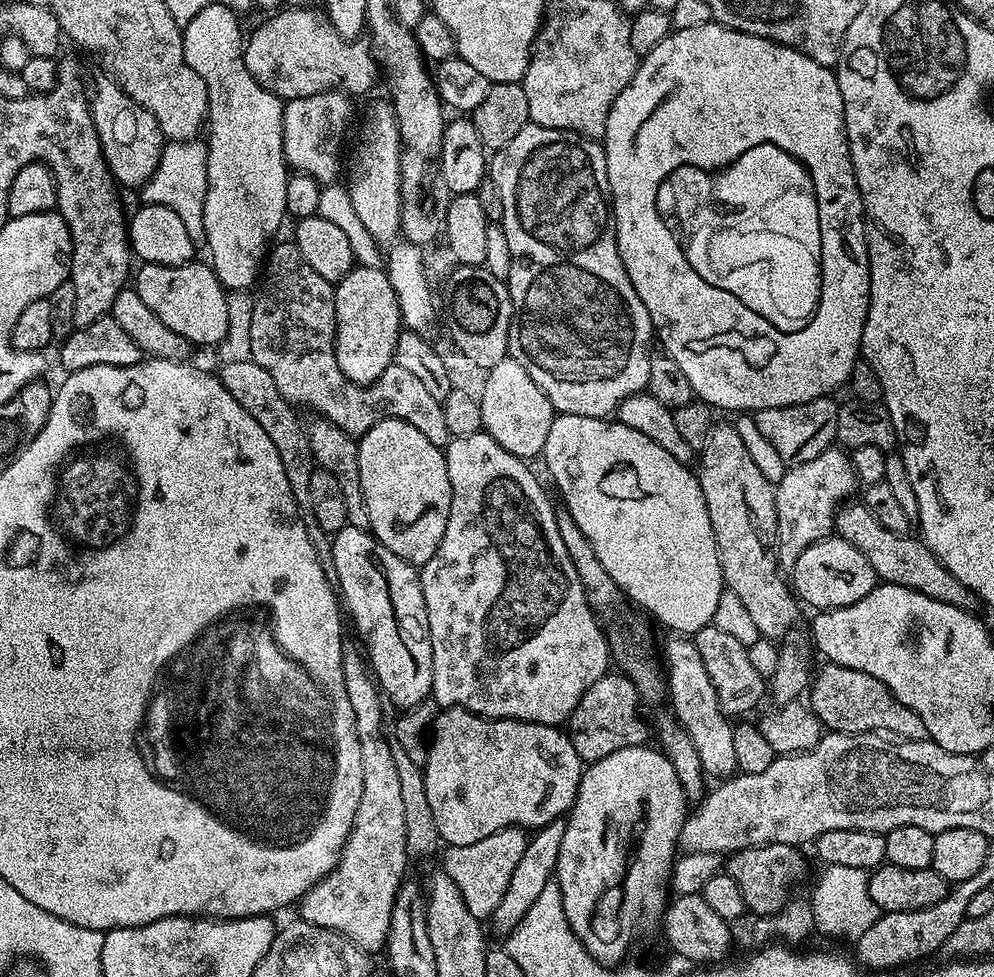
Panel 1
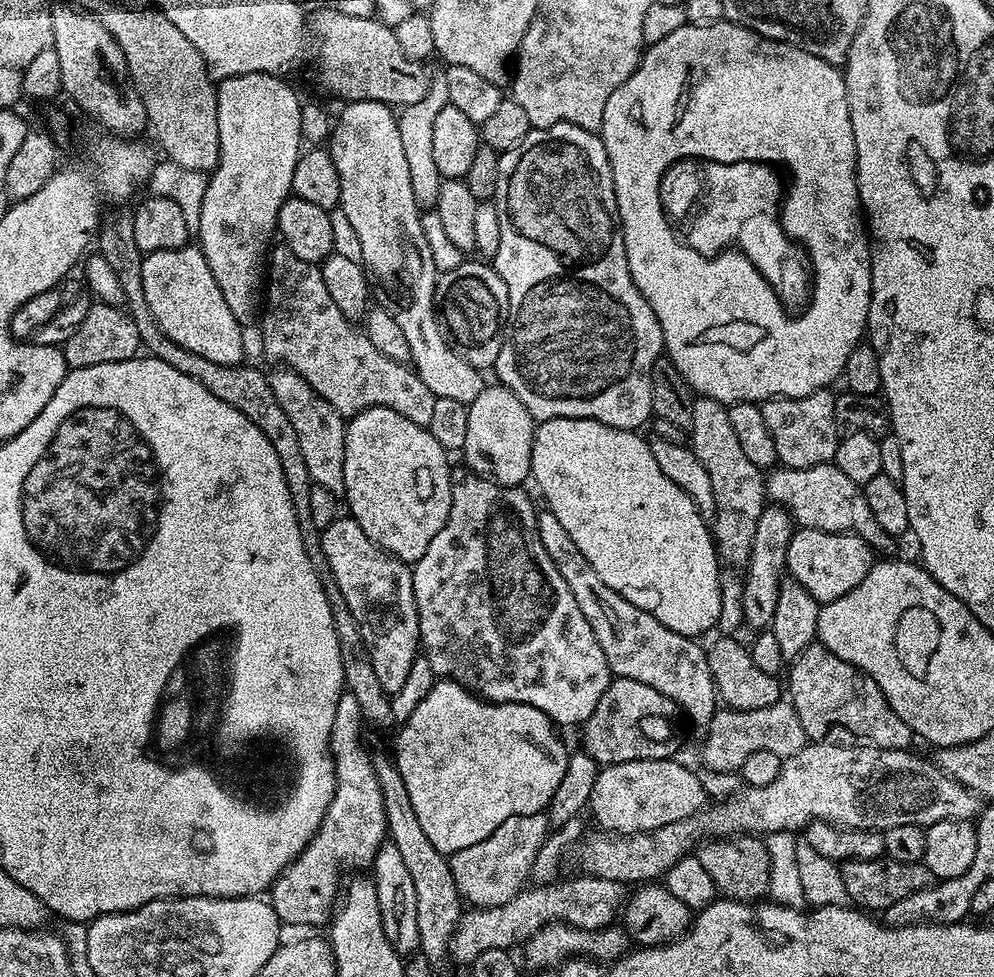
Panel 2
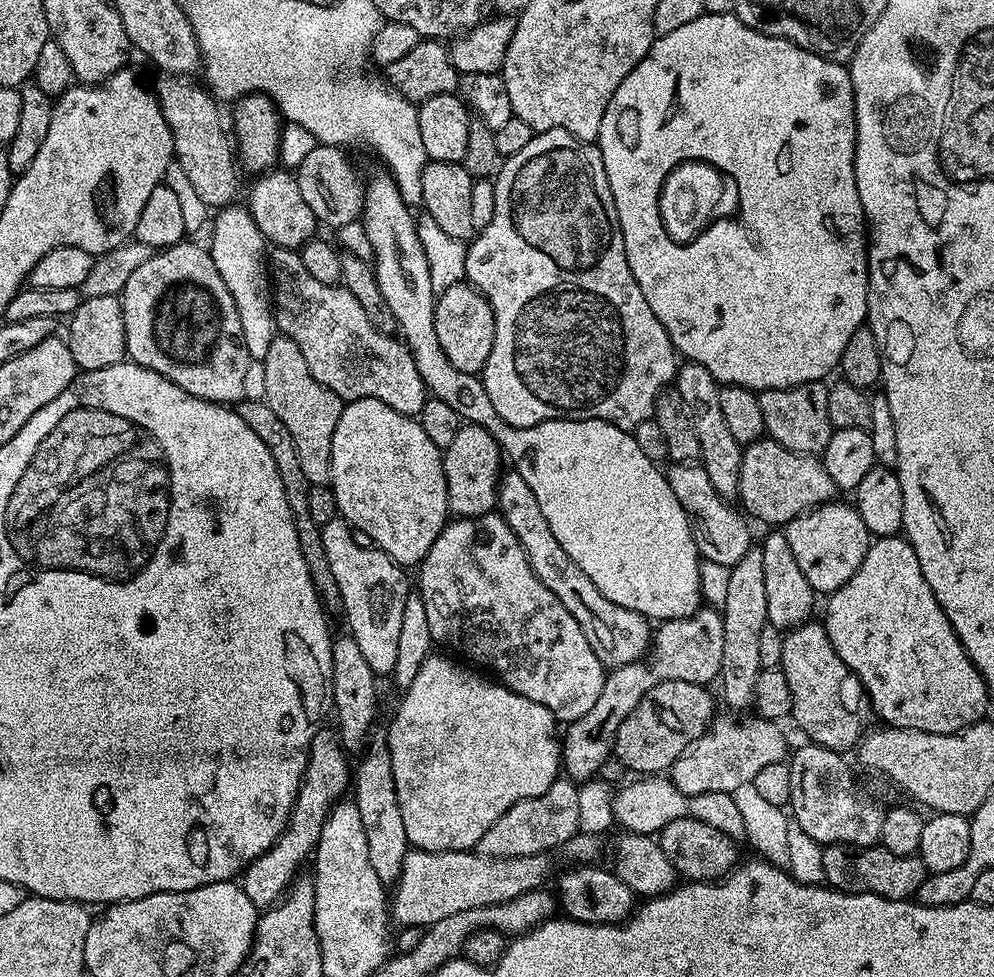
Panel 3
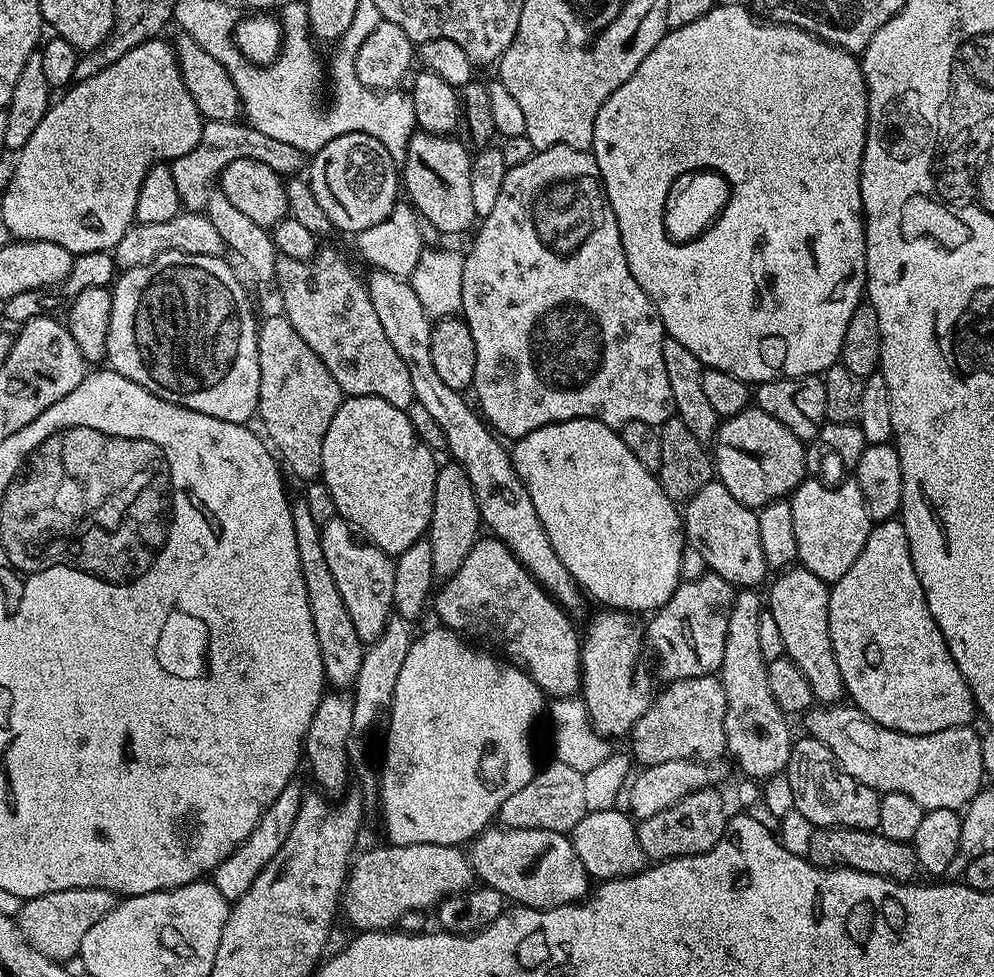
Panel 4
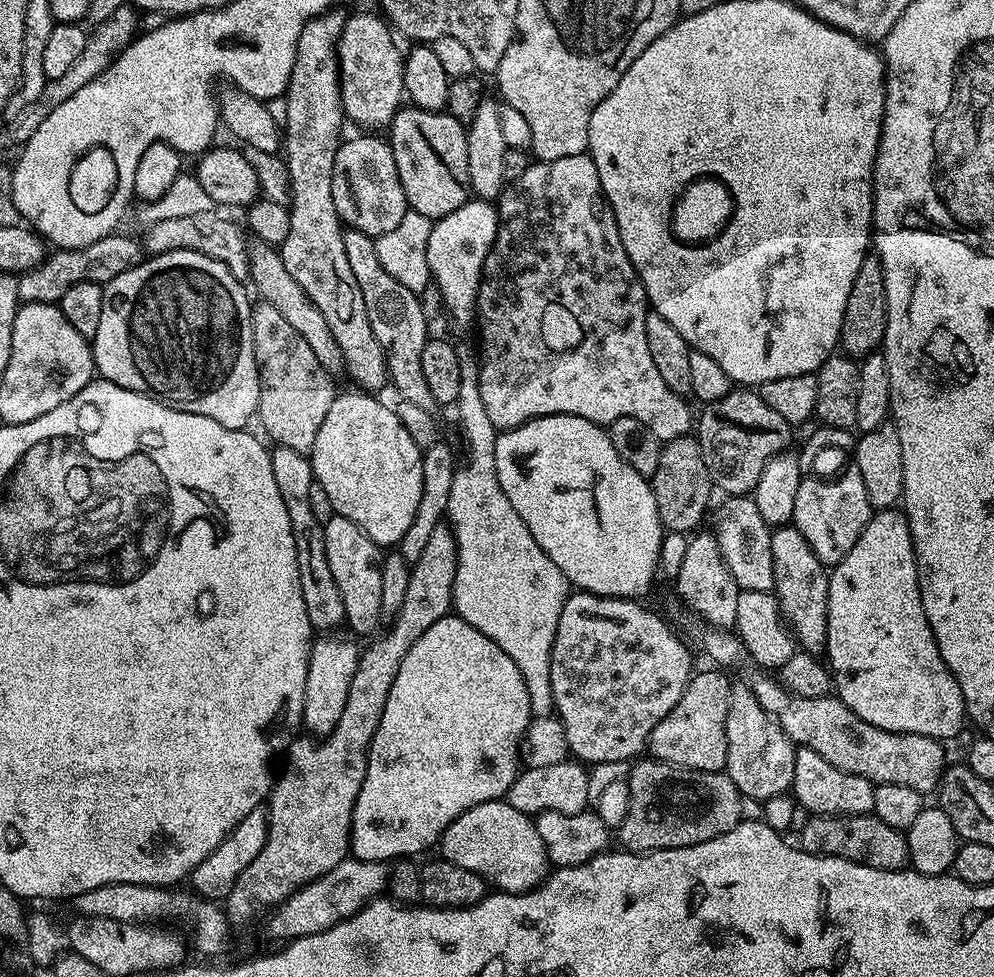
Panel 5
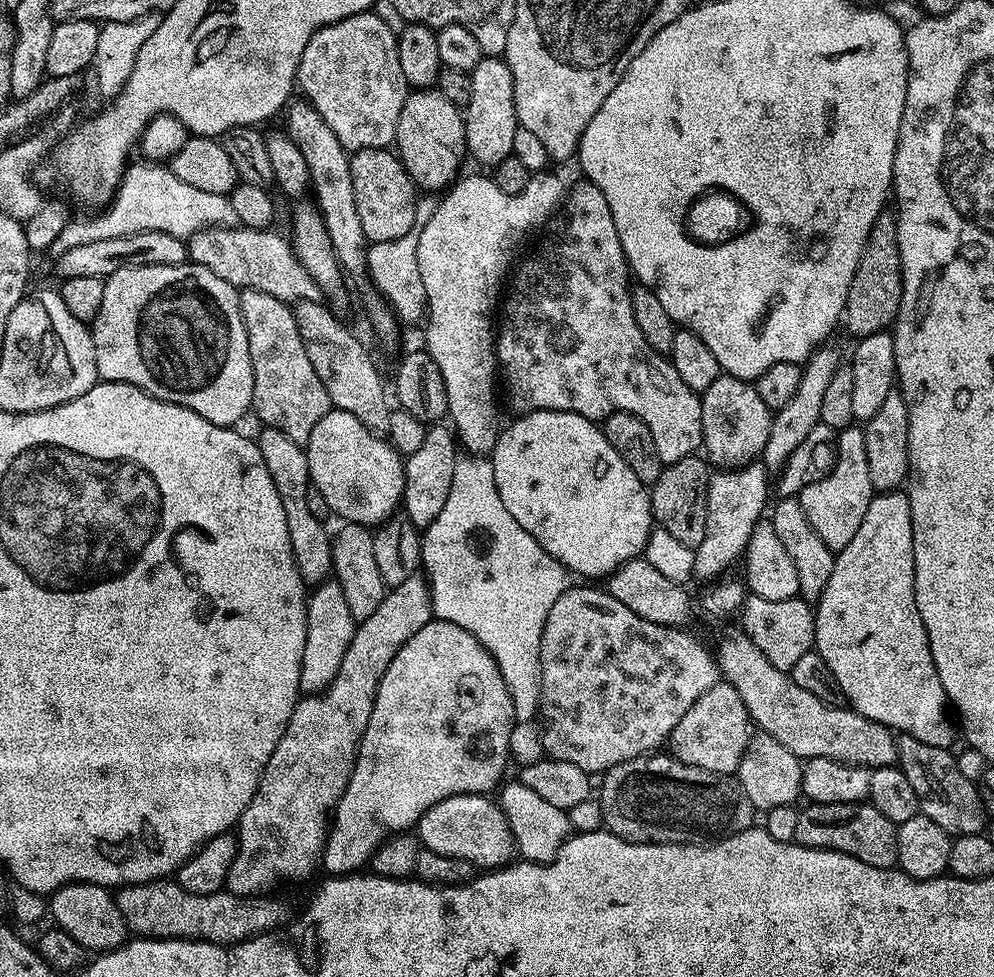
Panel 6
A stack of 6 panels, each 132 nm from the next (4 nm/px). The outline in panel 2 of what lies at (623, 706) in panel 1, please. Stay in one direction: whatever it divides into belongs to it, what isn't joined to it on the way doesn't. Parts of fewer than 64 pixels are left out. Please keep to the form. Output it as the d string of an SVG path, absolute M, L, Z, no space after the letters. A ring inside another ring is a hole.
M617 676L606 686L606 694L598 698L594 714L582 725L582 748L601 766L639 760L671 760L680 748L680 724L682 713L666 694L658 694L658 690L646 686L646 682Z

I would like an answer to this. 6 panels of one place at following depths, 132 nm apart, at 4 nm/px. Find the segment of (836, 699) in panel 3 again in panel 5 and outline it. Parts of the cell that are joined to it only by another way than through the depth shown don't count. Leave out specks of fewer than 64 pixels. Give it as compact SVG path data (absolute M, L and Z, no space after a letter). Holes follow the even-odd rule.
M795 526L772 528L770 554L774 562L774 589L780 610L799 647L811 656L823 657L828 646L828 577L826 566L810 550Z

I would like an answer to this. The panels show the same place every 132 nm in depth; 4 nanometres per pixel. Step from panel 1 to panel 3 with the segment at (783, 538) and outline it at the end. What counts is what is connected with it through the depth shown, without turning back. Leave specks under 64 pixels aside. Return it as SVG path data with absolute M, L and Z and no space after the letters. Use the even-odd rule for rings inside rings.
M753 546L736 564L730 567L730 583L726 593L726 602L722 609L724 618L724 637L722 638L722 666L718 684L724 687L724 700L732 708L753 707L752 695L761 674L760 659L758 658L758 638L762 638L762 630L769 627L766 614L766 577L762 566L762 554L759 547Z

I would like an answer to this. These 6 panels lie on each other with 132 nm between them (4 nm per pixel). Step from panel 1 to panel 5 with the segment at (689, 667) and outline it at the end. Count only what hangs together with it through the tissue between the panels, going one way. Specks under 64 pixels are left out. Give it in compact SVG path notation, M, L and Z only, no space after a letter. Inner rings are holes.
M348 228L344 233L346 259L350 261L350 270L358 281L358 290L362 290L362 302L366 302L366 318L370 318L370 330L382 346L388 378L391 387L396 387L396 396L406 402L431 409L434 401L426 378L422 378L422 350L430 339L428 320L424 317L424 308L420 305L421 297L415 292L406 290L398 278L390 278L378 262L378 250L375 239L357 228Z

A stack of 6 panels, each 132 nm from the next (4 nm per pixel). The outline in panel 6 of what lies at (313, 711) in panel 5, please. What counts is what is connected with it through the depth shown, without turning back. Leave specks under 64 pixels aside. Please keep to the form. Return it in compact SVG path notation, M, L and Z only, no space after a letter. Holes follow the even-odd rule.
M335 578L315 585L307 593L306 599L306 650L302 650L300 690L304 694L315 694L324 691L330 682L334 682L334 674L338 674L338 666L342 666L346 646L350 646L350 638L354 638L358 621L350 614L346 594L342 594L342 586Z

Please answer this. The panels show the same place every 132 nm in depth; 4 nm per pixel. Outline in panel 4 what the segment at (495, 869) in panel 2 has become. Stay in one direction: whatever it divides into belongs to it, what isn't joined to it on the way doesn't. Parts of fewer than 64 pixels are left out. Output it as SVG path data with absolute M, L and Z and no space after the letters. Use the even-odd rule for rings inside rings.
M549 762L530 778L530 782L526 782L526 786L522 786L522 790L510 794L510 798L502 802L498 813L499 823L506 828L537 828L571 833L572 828L578 826L588 812L583 781L584 773L574 770L574 766Z

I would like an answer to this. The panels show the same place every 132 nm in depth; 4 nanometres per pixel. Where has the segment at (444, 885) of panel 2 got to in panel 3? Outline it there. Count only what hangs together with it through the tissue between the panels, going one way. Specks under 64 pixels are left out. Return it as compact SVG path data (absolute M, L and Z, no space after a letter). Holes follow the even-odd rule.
M350 634L343 635L337 635L332 641L332 699L330 704L331 707L336 707L337 725L335 724L335 727L338 729L338 735L345 749L349 753L360 754L366 747L366 741L373 731L371 730L372 723L376 720L378 677L374 670L370 670L362 650L358 650L358 642L354 642Z

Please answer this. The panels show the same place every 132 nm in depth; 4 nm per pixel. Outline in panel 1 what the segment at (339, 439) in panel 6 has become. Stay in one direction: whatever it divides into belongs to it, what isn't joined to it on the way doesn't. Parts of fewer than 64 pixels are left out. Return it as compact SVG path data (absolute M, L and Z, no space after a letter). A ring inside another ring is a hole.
M381 418L359 437L358 478L362 478L368 528L376 540L407 564L422 566L430 562L442 534L446 534L452 497L442 449L414 430L410 422Z

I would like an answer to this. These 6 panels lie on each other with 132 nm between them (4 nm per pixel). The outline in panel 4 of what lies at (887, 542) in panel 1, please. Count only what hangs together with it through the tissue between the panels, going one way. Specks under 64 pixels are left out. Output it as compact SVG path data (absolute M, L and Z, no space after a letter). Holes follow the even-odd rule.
M750 406L736 416L729 416L716 430L714 441L714 472L718 482L738 498L747 508L759 510L765 508L772 500L791 497L796 488L809 475L810 457L806 451L805 441L798 439L778 418L770 418L761 408Z

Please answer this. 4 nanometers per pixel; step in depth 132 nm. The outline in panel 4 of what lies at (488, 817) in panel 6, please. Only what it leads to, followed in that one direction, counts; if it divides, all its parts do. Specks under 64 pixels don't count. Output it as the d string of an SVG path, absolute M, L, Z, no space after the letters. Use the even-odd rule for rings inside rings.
M489 826L471 841L470 859L475 879L498 890L505 901L526 908L563 908L583 901L590 892L586 866L574 854L571 839L563 832L537 828Z

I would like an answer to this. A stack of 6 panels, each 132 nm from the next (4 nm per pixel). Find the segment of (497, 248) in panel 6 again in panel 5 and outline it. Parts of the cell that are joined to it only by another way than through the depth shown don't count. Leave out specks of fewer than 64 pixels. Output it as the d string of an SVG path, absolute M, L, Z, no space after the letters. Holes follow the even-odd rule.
M470 198L454 214L446 214L435 221L430 230L430 242L426 242L426 262L430 266L431 283L440 291L444 308L464 324L473 319L476 312L476 295L480 289L480 277L484 275L484 263L496 237L498 212L489 201Z

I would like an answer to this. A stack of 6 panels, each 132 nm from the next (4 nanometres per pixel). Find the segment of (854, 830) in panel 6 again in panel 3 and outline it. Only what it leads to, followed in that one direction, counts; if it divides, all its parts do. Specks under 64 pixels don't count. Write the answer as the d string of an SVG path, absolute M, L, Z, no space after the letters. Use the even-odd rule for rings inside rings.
M825 844L823 851L824 879L827 887L837 892L869 892L882 900L906 900L915 897L918 886L930 874L919 855L890 854L890 850L879 846L853 848L850 844Z

